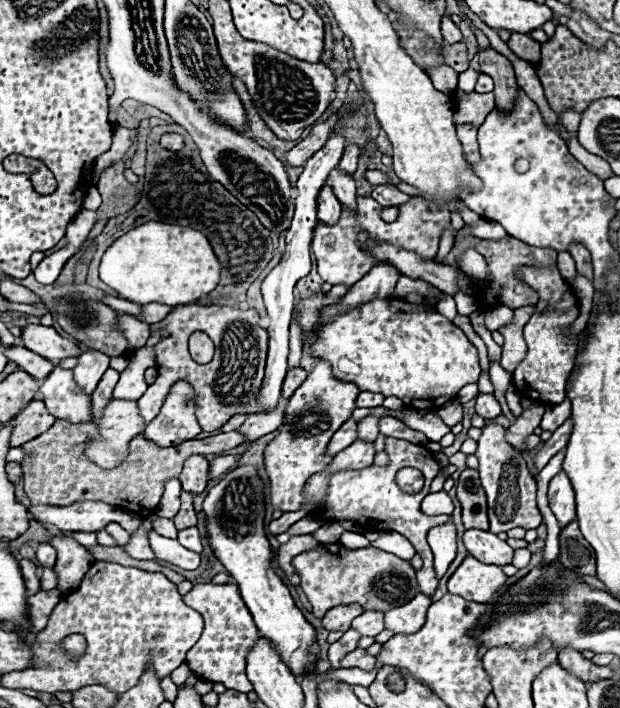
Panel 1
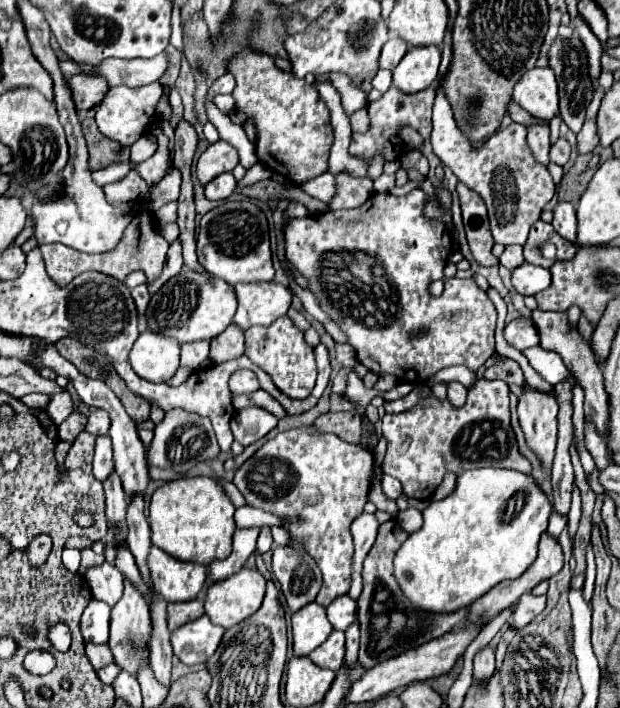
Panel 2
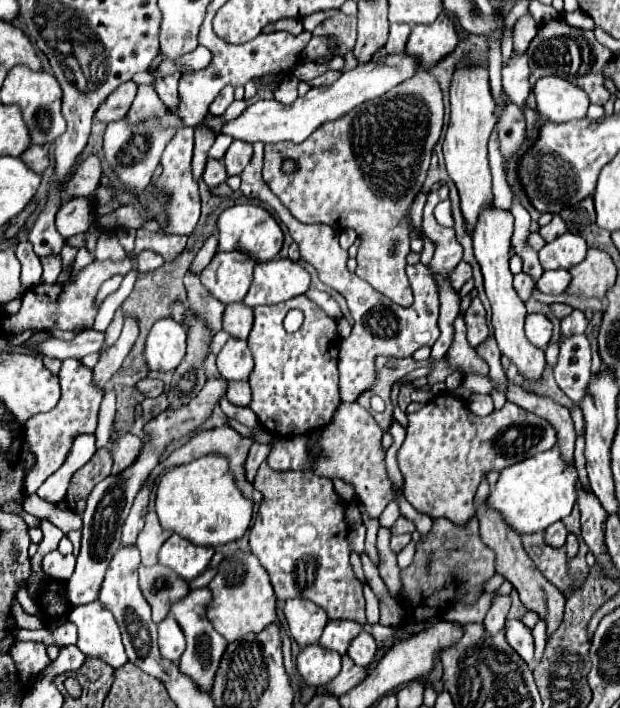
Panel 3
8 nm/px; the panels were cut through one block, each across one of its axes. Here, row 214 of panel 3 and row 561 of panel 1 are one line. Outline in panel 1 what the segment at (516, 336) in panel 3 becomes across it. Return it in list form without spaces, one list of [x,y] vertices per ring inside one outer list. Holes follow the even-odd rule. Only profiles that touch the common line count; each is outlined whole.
[[[466,530],[464,532],[464,546],[476,560],[484,564],[496,564],[496,566],[506,566],[512,564],[514,550],[500,540],[492,532],[482,532],[482,530]]]

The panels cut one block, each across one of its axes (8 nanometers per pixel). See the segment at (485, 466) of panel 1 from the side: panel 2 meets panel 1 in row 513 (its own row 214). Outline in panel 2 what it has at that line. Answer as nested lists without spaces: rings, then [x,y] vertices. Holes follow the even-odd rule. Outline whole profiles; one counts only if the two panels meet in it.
[[[436,92],[432,124],[434,130],[430,142],[434,154],[458,176],[458,180],[462,180],[468,188],[476,190],[484,198],[494,240],[504,246],[524,244],[532,224],[540,218],[540,212],[556,194],[556,186],[547,167],[536,161],[528,162],[528,156],[532,156],[532,153],[526,141],[526,126],[512,122],[510,126],[498,130],[480,148],[472,148],[458,130],[450,104],[440,92]]]

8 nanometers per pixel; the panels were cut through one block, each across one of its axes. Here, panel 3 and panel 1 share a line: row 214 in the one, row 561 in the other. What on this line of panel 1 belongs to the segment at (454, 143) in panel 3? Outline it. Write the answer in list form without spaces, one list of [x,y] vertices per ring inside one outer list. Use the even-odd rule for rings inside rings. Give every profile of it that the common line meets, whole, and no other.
[[[466,556],[448,580],[448,592],[464,596],[472,602],[496,602],[508,588],[510,580],[500,566],[482,564]]]

